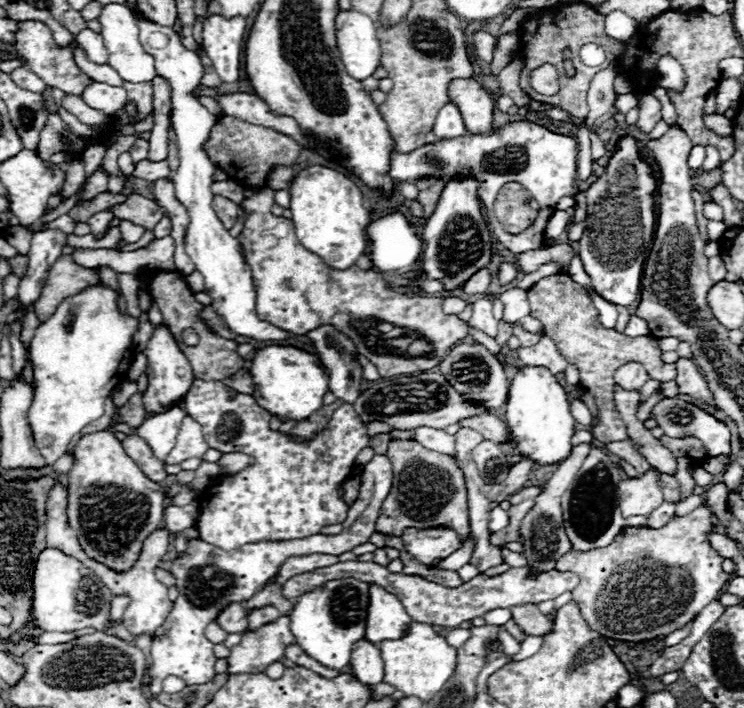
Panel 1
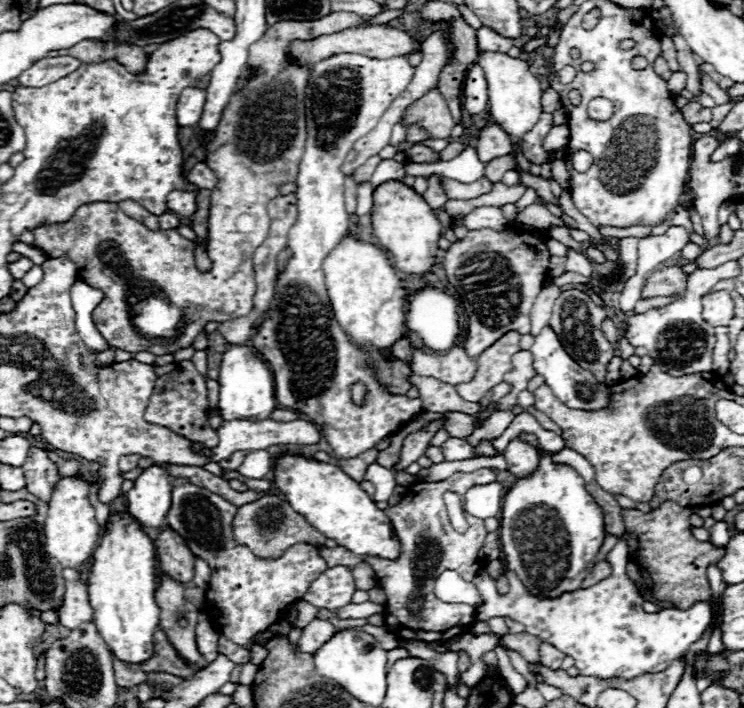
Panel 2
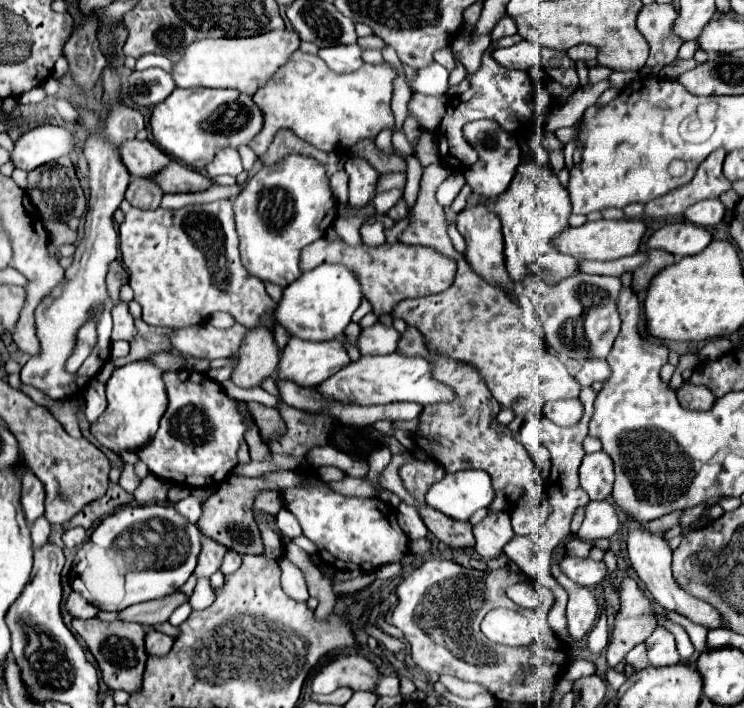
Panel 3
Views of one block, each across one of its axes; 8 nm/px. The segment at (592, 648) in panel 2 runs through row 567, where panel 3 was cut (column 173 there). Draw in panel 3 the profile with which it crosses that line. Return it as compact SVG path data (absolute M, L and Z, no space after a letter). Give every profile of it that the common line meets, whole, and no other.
M186 602L186 604L182 604L182 606L178 606L174 612L172 612L172 616L170 616L170 624L172 626L180 626L188 616L190 616L190 612L192 612L192 608L190 608L190 604Z

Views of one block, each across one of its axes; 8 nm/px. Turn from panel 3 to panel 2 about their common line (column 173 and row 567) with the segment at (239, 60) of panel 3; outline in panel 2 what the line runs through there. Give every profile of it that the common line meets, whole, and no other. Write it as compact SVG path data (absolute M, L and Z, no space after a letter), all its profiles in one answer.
M60 478L56 492L52 492L52 500L48 502L48 516L44 524L44 538L46 538L46 552L54 556L64 568L78 568L88 554L94 552L98 546L98 532L100 524L94 516L94 506L88 500L90 488L84 480L78 478Z

